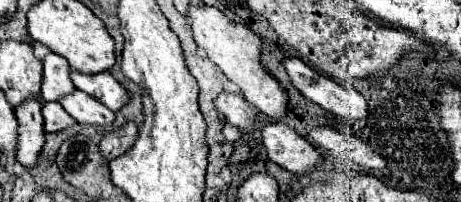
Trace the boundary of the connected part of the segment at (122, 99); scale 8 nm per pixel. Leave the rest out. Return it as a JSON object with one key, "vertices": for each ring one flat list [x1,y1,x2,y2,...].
{"vertices":[[70,71,70,79,76,89,92,95,112,111,118,111,122,105,128,103,128,91,108,71,96,73,96,75]]}

